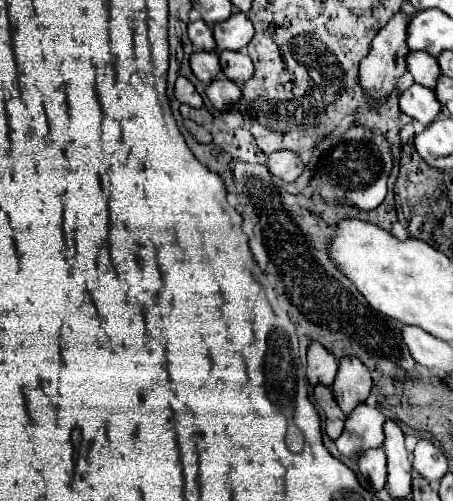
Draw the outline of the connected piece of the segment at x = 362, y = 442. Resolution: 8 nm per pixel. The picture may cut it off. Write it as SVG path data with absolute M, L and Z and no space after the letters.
M366 402L358 404L356 412L352 412L352 416L346 418L346 428L344 428L342 436L336 440L338 450L348 458L358 460L358 456L364 450L382 446L384 420L386 420L386 416L378 408L368 406Z

